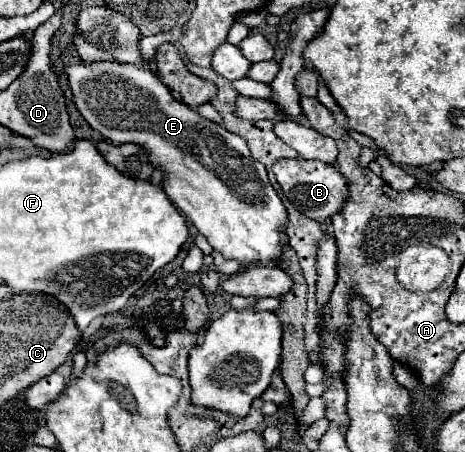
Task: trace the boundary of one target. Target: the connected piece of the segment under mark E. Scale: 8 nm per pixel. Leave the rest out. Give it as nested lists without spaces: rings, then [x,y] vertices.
[[[79,62],[65,64],[65,74],[73,92],[75,108],[93,130],[101,132],[101,136],[113,144],[139,144],[149,150],[149,154],[161,156],[149,158],[149,164],[163,172],[161,186],[165,194],[215,250],[219,250],[225,258],[239,260],[241,266],[249,266],[251,262],[277,262],[285,242],[287,212],[267,178],[265,166],[251,158],[243,138],[231,134],[221,124],[203,118],[199,112],[171,96],[169,88],[157,78],[149,64]]]

